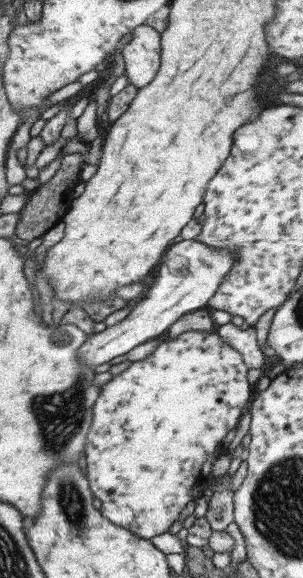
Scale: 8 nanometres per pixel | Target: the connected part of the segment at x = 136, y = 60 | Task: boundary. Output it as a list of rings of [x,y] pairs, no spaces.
[[[144,23],[132,31],[132,39],[121,48],[127,81],[137,88],[147,86],[160,67],[161,34]]]

